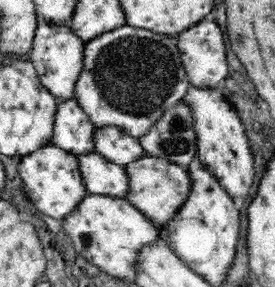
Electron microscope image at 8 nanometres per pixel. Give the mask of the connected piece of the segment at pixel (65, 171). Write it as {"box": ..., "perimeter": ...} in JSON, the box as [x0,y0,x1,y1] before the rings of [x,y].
{"box":[18,141,87,219],"perimeter":[[[52,141],[22,155],[18,171],[24,182],[26,196],[32,205],[54,219],[62,219],[72,209],[72,205],[76,205],[76,201],[80,201],[87,193],[77,156],[61,147],[56,147]]]}

